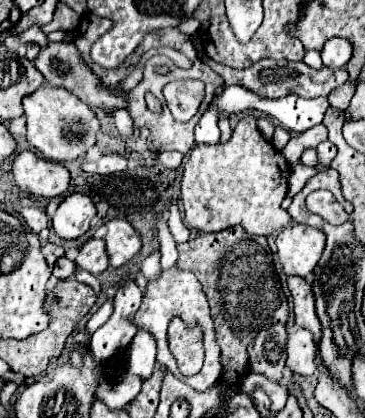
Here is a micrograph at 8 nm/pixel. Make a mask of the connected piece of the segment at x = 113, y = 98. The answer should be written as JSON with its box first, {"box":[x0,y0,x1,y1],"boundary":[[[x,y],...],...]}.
{"box":[35,43,125,111],"boundary":[[[49,43],[47,49],[41,49],[41,53],[35,59],[37,69],[43,73],[43,77],[47,79],[49,85],[55,87],[63,87],[67,91],[71,91],[73,95],[77,95],[81,101],[85,101],[91,107],[101,107],[105,111],[113,111],[115,107],[125,107],[123,97],[115,95],[111,91],[107,91],[103,87],[103,83],[97,79],[97,75],[85,65],[85,61],[81,59],[81,55],[77,53],[75,45],[65,45],[65,43]]]}

